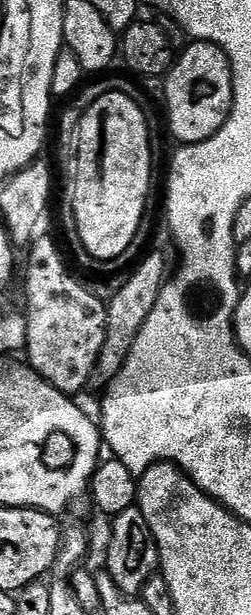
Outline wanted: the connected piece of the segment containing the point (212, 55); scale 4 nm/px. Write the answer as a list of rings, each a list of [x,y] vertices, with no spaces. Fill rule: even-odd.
[[[190,42],[181,49],[173,68],[168,73],[170,85],[166,88],[166,112],[170,115],[170,132],[178,139],[179,145],[199,144],[212,138],[224,126],[234,105],[234,76],[230,72],[228,58],[214,44]]]

